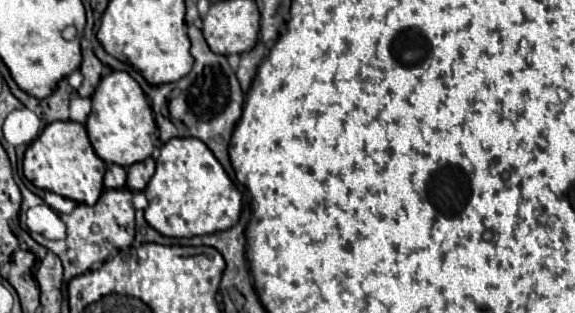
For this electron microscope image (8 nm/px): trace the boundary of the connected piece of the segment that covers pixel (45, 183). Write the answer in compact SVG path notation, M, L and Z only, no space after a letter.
M53 121L47 125L37 141L27 147L23 159L23 173L35 187L85 205L95 205L103 193L105 167L105 161L97 157L87 139L85 125L75 121Z

